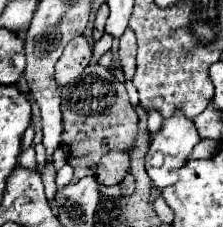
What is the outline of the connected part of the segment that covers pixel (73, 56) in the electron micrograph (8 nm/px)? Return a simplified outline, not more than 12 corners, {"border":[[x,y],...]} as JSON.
{"border":[[84,36],[68,42],[56,62],[56,82],[66,86],[90,62]]}

